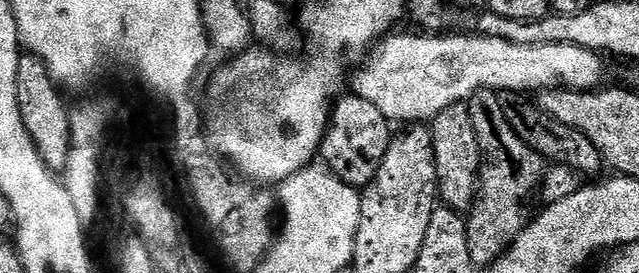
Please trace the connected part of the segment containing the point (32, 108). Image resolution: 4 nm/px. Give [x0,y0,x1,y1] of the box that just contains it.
[16,54,70,174]

